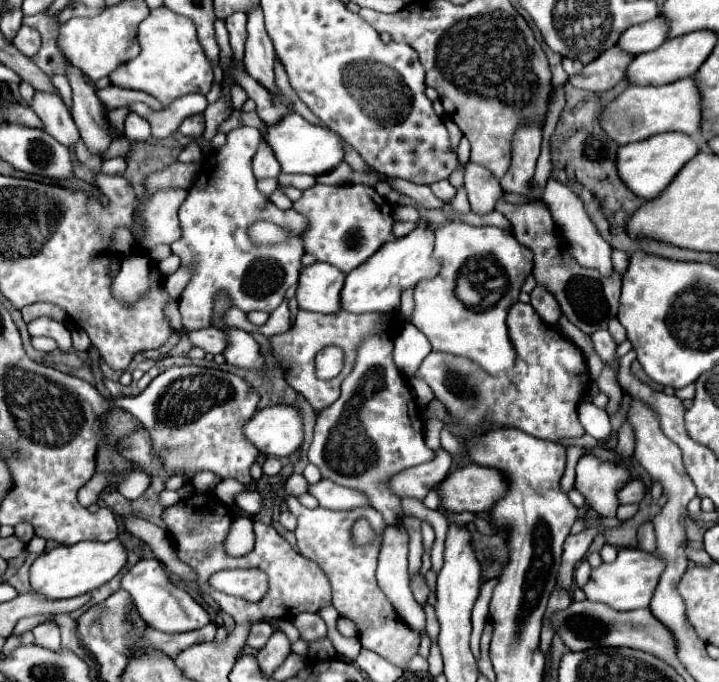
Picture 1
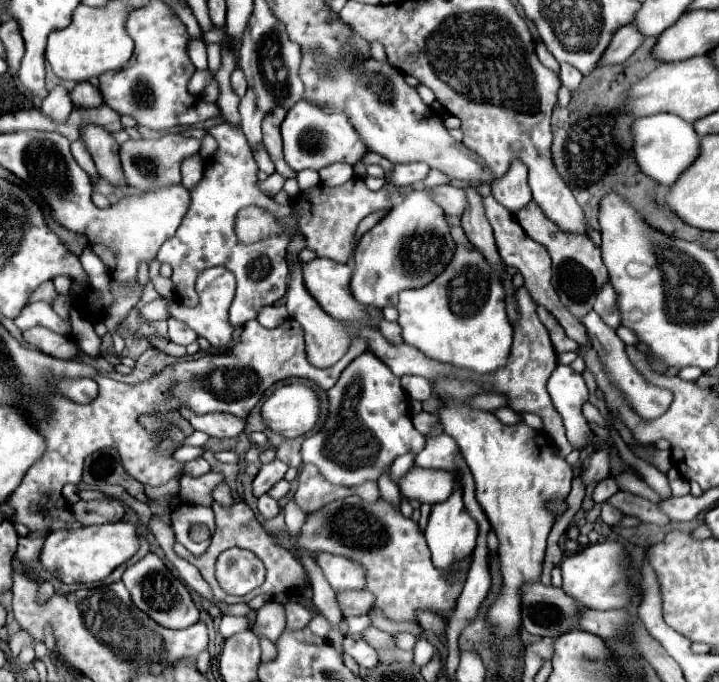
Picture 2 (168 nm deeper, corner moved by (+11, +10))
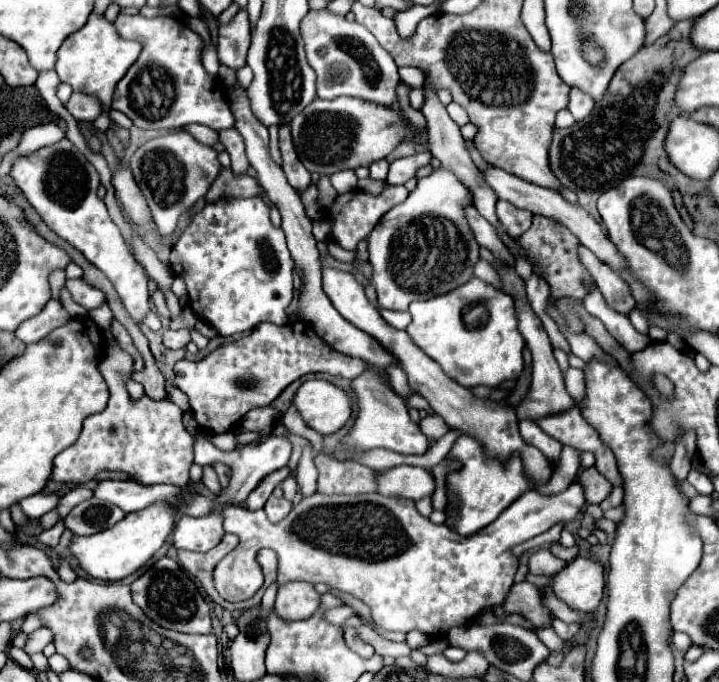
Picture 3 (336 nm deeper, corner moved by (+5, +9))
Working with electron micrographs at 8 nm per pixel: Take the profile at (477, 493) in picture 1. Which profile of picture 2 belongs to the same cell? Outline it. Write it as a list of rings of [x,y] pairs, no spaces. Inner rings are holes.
[[[412,467],[404,477],[398,479],[398,487],[406,499],[418,499],[420,503],[434,505],[450,497],[454,477],[448,471]]]

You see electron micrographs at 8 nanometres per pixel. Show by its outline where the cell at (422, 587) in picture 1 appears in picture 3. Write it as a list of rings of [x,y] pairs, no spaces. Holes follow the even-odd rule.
[[[104,480],[96,486],[94,496],[114,502],[126,514],[156,502],[170,504],[178,516],[222,514],[224,530],[240,538],[240,544],[214,570],[216,590],[228,602],[248,600],[260,590],[264,574],[256,552],[270,548],[280,560],[280,586],[298,580],[310,584],[326,582],[368,604],[378,626],[394,632],[420,630],[428,636],[444,636],[452,626],[470,624],[484,606],[502,604],[516,574],[516,558],[510,554],[510,548],[548,532],[556,524],[566,526],[586,504],[580,480],[572,482],[564,492],[550,496],[528,490],[490,526],[470,538],[462,538],[444,524],[432,524],[416,510],[414,502],[380,494],[326,496],[316,492],[310,498],[302,498],[278,524],[272,524],[264,510],[248,510],[234,504],[218,506],[208,496],[188,494],[172,484],[142,486],[134,480]]]

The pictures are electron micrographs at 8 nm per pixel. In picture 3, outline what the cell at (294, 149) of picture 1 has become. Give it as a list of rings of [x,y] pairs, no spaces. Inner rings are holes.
[[[350,96],[334,100],[316,98],[290,122],[290,126],[300,162],[304,164],[304,168],[318,174],[334,174],[346,168],[356,170],[360,166],[370,166],[372,162],[386,158],[402,142],[404,132],[400,112],[394,112],[386,106],[378,106],[374,102],[362,102],[360,98]]]

